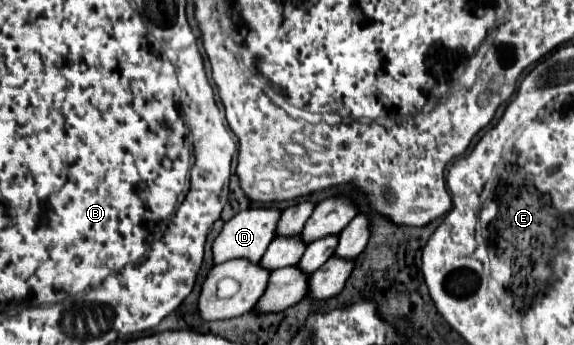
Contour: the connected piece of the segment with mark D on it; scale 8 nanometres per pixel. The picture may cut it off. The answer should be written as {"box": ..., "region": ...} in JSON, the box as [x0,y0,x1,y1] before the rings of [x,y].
{"box":[212,207,280,265],"region":[[[248,207],[234,215],[212,243],[214,265],[230,259],[248,259],[250,263],[258,263],[258,259],[262,259],[266,247],[274,239],[274,223],[278,223],[278,215],[280,211],[274,207]]]}

